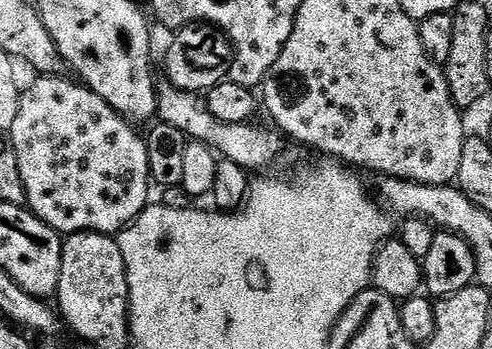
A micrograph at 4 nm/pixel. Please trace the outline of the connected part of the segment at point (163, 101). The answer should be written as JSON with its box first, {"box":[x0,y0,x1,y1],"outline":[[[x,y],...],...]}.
{"box":[157,84,284,172],"outline":[[[166,84],[161,87],[158,96],[158,113],[157,117],[161,121],[172,124],[172,128],[184,132],[184,136],[189,138],[192,142],[203,142],[212,147],[225,161],[232,164],[240,164],[248,172],[255,172],[254,170],[262,170],[258,172],[266,172],[270,165],[277,160],[282,154],[282,142],[284,138],[277,129],[269,128],[265,130],[262,126],[254,126],[250,122],[241,122],[240,124],[228,124],[224,120],[216,120],[216,116],[212,116],[210,111],[210,103],[205,97],[197,94],[187,94],[185,90],[177,90],[175,86]]]}

